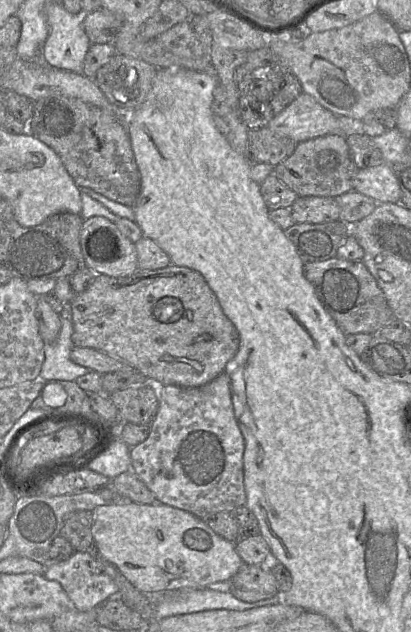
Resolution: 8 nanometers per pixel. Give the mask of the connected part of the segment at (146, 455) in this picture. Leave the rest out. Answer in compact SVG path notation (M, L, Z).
M222 373L217 378L201 387L159 385L158 411L151 424L151 432L142 443L130 448L130 458L132 463L132 471L153 493L155 500L158 503L187 511L199 518L205 518L207 515L212 515L219 512L232 512L233 510L246 505L243 471L244 448L244 438L235 418L231 396L230 378L227 374Z

